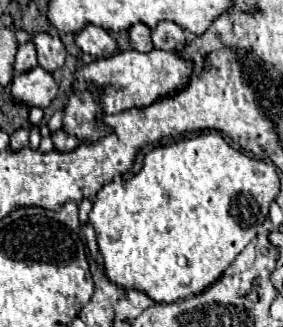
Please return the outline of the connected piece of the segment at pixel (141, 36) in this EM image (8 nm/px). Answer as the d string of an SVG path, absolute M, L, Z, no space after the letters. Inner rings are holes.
M134 24L130 28L130 44L134 50L138 52L150 52L152 46L152 38L150 38L150 28L146 24Z

